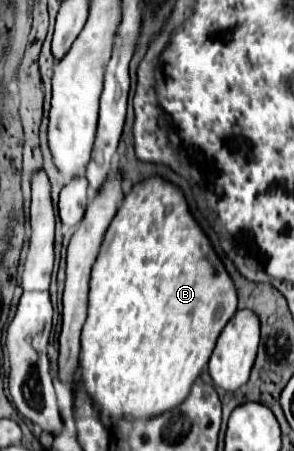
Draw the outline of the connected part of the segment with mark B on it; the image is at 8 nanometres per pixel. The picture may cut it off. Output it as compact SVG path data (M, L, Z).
M151 176L151 178L135 184L131 188L131 192L125 196L119 212L115 214L115 218L105 234L105 242L101 246L97 262L93 266L91 288L89 288L89 310L87 310L87 320L85 320L83 332L81 332L81 360L79 360L81 382L83 382L83 388L91 394L95 406L99 408L101 420L105 422L105 426L109 428L111 422L115 422L115 418L123 418L123 416L125 418L151 418L155 414L161 414L163 410L171 410L171 408L179 406L179 402L183 402L183 398L187 398L199 372L207 366L209 356L215 348L215 342L217 342L225 322L231 320L231 316L235 312L237 312L235 284L233 284L229 272L225 270L223 260L213 250L211 240L207 238L207 234L201 230L201 226L193 218L183 190L177 188L175 184L167 182L161 176Z

